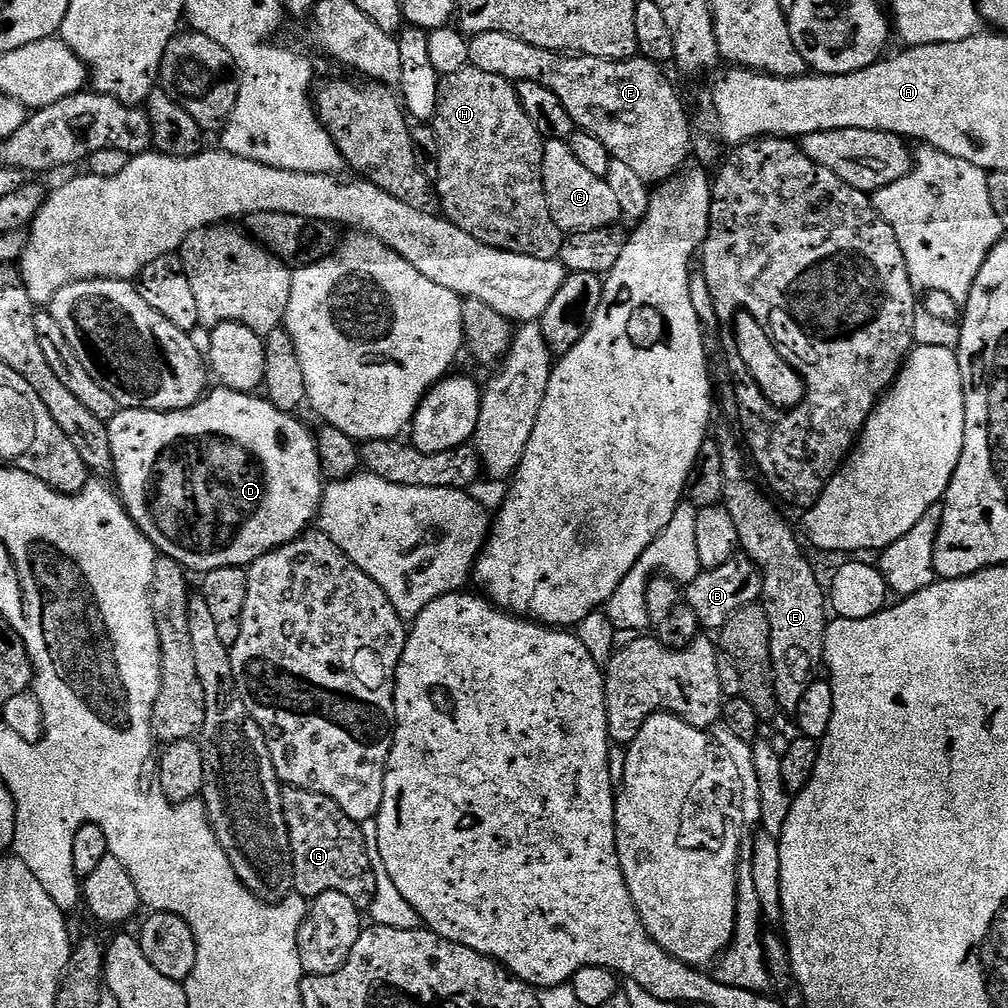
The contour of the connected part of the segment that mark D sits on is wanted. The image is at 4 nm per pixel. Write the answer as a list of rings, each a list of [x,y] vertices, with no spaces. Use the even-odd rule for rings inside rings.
[[[213,387],[199,400],[193,408],[181,412],[151,412],[126,408],[120,411],[112,420],[107,421],[110,434],[110,454],[112,455],[112,471],[114,473],[115,491],[118,499],[128,511],[128,518],[136,525],[136,531],[142,533],[151,542],[153,549],[161,556],[174,558],[186,570],[203,574],[221,568],[234,566],[244,568],[253,564],[260,556],[273,552],[290,541],[296,540],[313,527],[314,521],[320,515],[320,503],[324,497],[326,481],[324,471],[320,468],[320,459],[316,449],[316,438],[313,429],[307,428],[302,421],[296,420],[293,413],[278,410],[267,398],[250,392],[235,392],[229,388]]]

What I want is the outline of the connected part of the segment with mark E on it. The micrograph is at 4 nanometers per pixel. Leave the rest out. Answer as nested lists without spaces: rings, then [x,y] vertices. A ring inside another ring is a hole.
[[[728,432],[718,436],[718,443],[722,450],[722,474],[726,474],[722,507],[728,511],[730,518],[734,518],[743,555],[755,562],[764,577],[762,600],[770,622],[770,654],[772,670],[776,673],[776,700],[785,713],[795,714],[798,702],[802,702],[802,694],[806,694],[814,679],[812,671],[824,664],[824,634],[830,623],[826,611],[826,588],[820,585],[811,562],[804,557],[791,526],[768,501],[769,493],[764,493],[754,481],[744,480],[748,476],[748,468],[744,465],[745,449],[741,445],[740,449]]]

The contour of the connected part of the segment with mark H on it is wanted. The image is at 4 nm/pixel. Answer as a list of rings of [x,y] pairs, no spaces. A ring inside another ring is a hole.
[[[471,66],[445,75],[437,90],[434,127],[438,134],[438,174],[434,178],[434,187],[439,207],[448,221],[486,246],[526,254],[530,258],[557,259],[565,233],[554,222],[546,202],[542,170],[546,140],[534,122],[530,122],[526,110],[522,110],[516,84]]]

